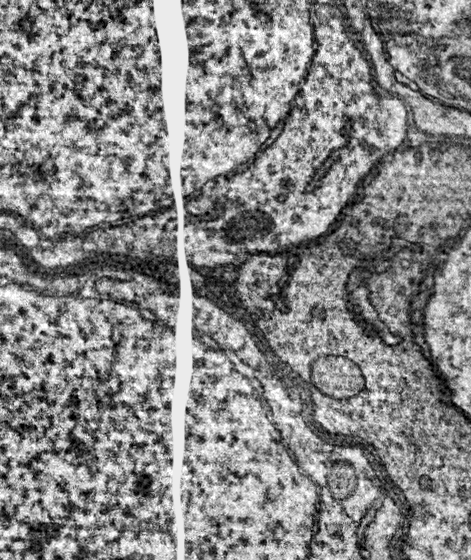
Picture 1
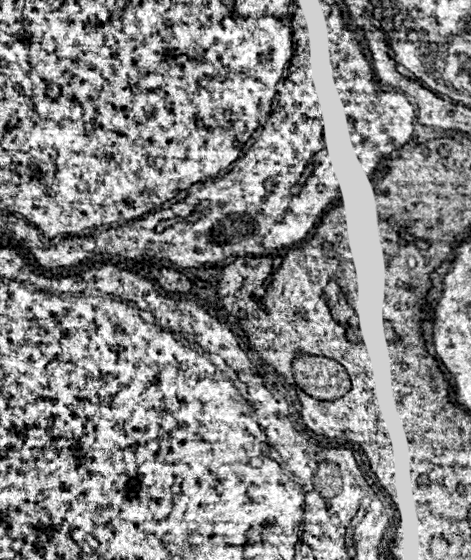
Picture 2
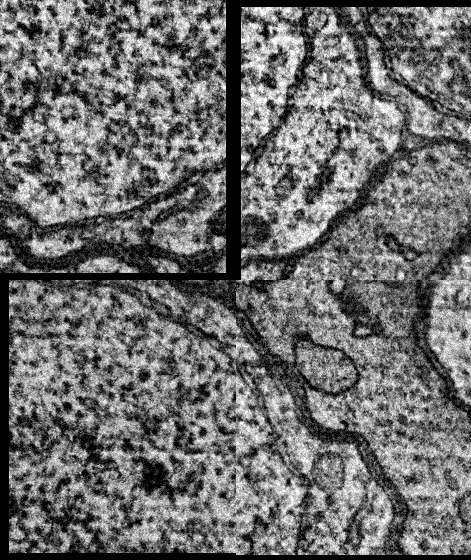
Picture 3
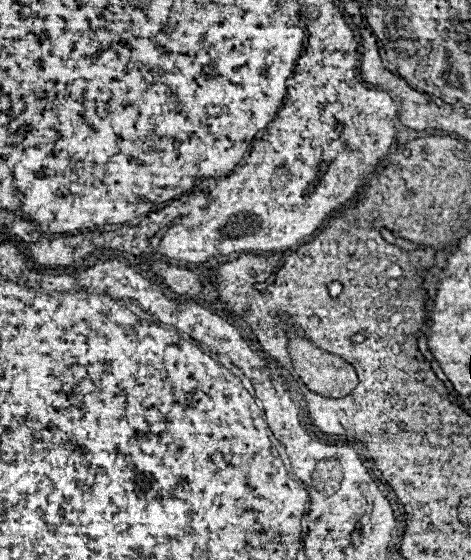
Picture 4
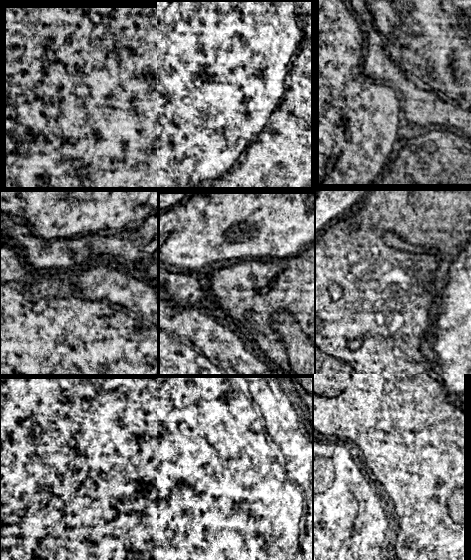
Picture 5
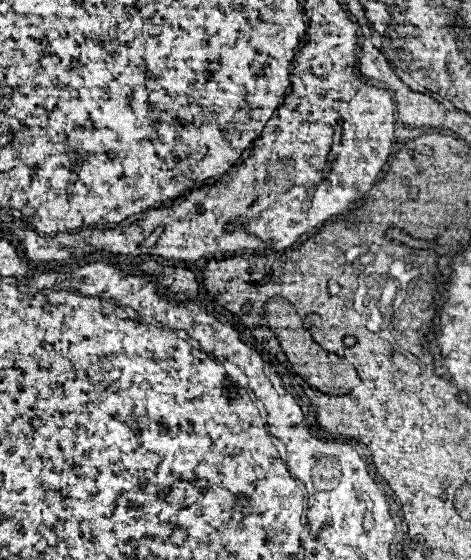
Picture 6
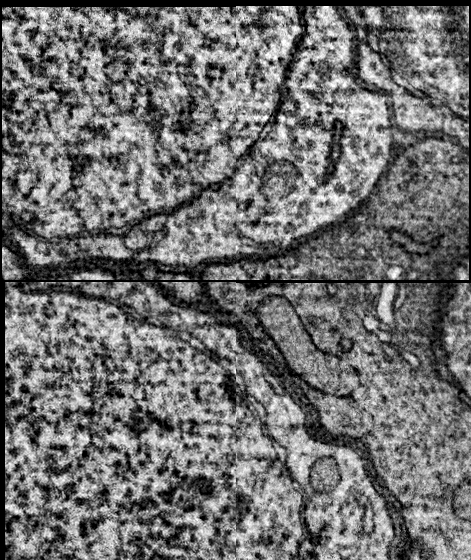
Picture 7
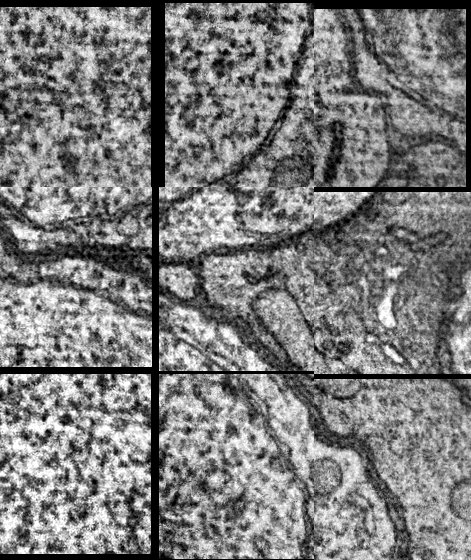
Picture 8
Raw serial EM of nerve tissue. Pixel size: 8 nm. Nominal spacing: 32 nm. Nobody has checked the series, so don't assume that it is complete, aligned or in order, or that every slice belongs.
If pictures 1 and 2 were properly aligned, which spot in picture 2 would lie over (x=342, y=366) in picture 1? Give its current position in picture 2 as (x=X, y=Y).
(x=329, y=368)

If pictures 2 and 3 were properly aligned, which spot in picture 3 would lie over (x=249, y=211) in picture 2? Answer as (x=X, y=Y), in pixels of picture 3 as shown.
(x=263, y=215)

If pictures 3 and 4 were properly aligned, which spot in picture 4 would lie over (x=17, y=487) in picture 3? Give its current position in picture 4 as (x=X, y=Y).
(x=8, y=494)

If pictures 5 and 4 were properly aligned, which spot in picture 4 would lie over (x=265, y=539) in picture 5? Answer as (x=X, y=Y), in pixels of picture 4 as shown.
(x=267, y=535)

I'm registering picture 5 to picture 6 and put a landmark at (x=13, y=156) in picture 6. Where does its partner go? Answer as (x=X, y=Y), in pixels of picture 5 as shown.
(x=18, y=163)

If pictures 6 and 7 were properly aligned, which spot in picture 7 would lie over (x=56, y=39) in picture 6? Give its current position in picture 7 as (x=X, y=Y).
(x=57, y=45)

